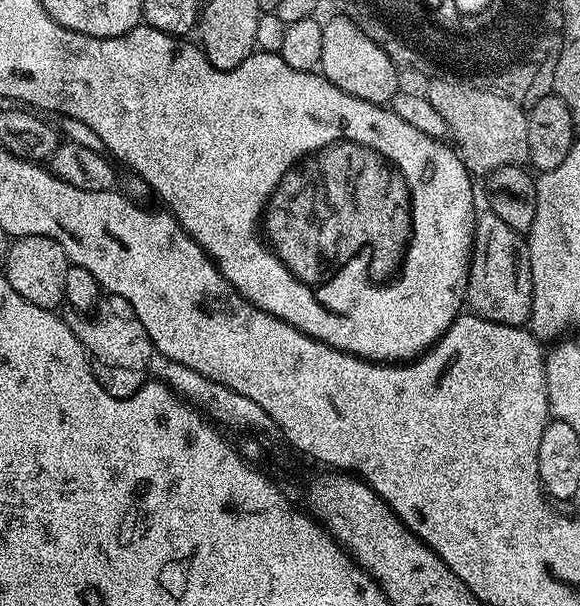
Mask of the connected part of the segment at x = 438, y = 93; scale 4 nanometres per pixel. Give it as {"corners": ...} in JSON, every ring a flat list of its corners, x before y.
{"corners":[[434,76,429,82,430,87,424,90,425,96,432,108,440,112,449,137,458,141,458,157,471,175,489,176,493,170,521,166,529,159,527,111,521,105,492,91,482,90,466,80,455,80,450,76]]}

